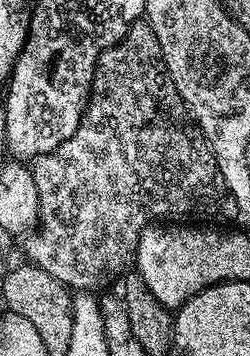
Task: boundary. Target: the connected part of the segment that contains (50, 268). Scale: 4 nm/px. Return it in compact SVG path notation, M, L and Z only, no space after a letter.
M138 22L130 26L124 38L99 57L93 75L93 86L89 90L89 100L85 103L85 111L81 113L81 121L75 134L71 134L67 142L55 146L55 150L36 157L32 161L31 171L37 191L37 225L22 239L26 239L21 244L22 250L25 251L24 259L37 268L47 270L51 278L55 278L70 290L95 290L91 288L99 287L108 276L123 271L128 264L130 267L135 260L135 242L141 237L141 231L168 217L165 216L168 212L190 212L193 216L221 216L225 207L228 209L231 204L229 191L223 182L223 174L219 174L213 151L209 149L204 134L191 119L181 95L177 93L168 72L165 71L161 47L155 38L155 30L151 30L148 22Z

